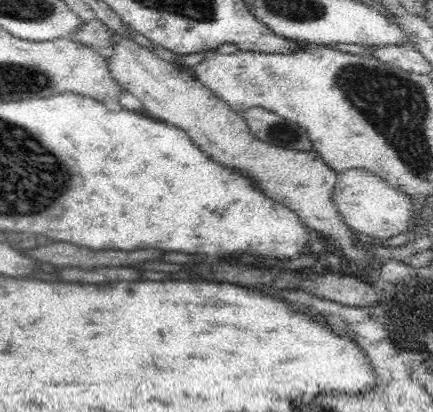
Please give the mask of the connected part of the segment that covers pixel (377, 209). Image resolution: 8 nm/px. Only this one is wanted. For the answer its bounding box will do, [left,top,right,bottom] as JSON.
[333,169,412,242]

